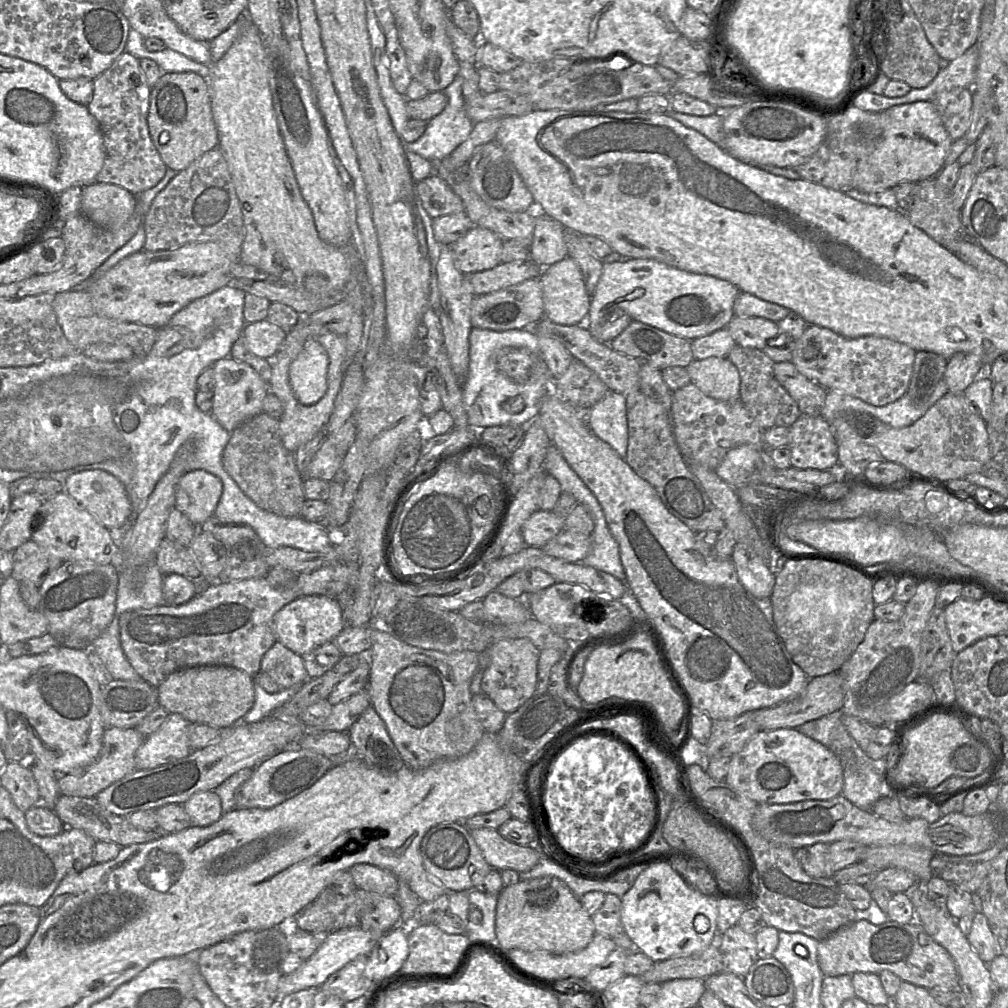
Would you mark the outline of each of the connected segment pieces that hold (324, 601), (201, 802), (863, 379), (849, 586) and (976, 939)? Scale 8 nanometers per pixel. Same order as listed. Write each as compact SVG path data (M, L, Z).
M307 595L283 606L273 618L273 629L278 642L302 656L314 648L331 642L345 628L342 608L334 597Z
M212 791L197 792L182 806L190 817L191 827L209 826L223 814L220 797Z
M808 325L802 336L793 343L791 362L802 375L826 390L838 391L878 407L890 404L907 393L916 351L906 344L876 336L845 338L816 325Z
M785 561L775 574L775 584L770 596L773 619L792 660L809 678L838 671L862 642L874 620L876 604L872 597L872 588L873 582L860 573L828 561Z
M982 912L976 913L967 939L979 957L987 964L1002 954L997 936Z

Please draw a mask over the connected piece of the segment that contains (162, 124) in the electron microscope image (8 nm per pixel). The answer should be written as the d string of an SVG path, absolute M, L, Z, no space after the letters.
M163 73L151 88L147 122L151 139L161 159L167 168L177 172L186 169L205 152L218 147L219 136L212 116L208 82L196 73Z

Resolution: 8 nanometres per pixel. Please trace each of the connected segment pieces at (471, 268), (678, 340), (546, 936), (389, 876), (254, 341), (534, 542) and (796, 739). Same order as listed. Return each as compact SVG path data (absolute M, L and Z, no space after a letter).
M473 226L464 236L450 244L455 267L463 274L491 269L501 262L503 239L491 230Z
M633 320L609 345L617 352L660 370L673 366L686 368L694 360L690 340L640 321Z
M543 876L503 888L497 900L495 931L496 943L505 950L565 954L584 949L595 935L595 926L592 916L563 881Z
M361 863L353 865L348 871L358 889L396 897L399 888L398 878L388 870Z
M267 320L246 323L241 337L256 356L272 359L282 345L287 331Z
M537 510L524 523L522 537L525 545L542 548L564 528L564 518L552 511Z
M797 729L761 730L748 741L740 752L731 756L729 771L724 781L732 789L758 804L829 800L842 794L844 766L841 759L832 750Z

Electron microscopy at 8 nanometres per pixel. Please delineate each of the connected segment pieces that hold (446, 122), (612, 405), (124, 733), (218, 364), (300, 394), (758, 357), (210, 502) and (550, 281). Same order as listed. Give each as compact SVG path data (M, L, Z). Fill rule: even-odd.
M457 75L443 90L448 99L445 108L427 122L426 129L419 139L406 144L406 151L438 162L467 140L474 123L466 113L462 83L462 77Z
M610 391L602 400L586 409L588 409L587 424L592 432L625 458L628 446L626 395Z
M106 727L102 737L102 747L97 759L81 771L81 775L63 774L57 776L60 793L67 796L95 797L114 782L136 770L135 755L144 740L145 736L135 727Z
M231 357L216 361L211 368L215 381L211 414L231 433L236 427L261 412L268 384L250 365Z
M308 339L288 373L292 390L301 403L315 403L324 395L328 365L328 355L323 346L315 339Z
M736 345L727 359L736 366L740 376L740 402L762 429L790 427L799 418L797 403L776 380L774 361L762 350Z
M205 470L186 472L178 481L175 507L200 526L213 515L222 494L221 480Z
M566 256L546 268L539 278L542 287L544 317L560 325L583 325L590 308L591 295L587 292L576 261Z

